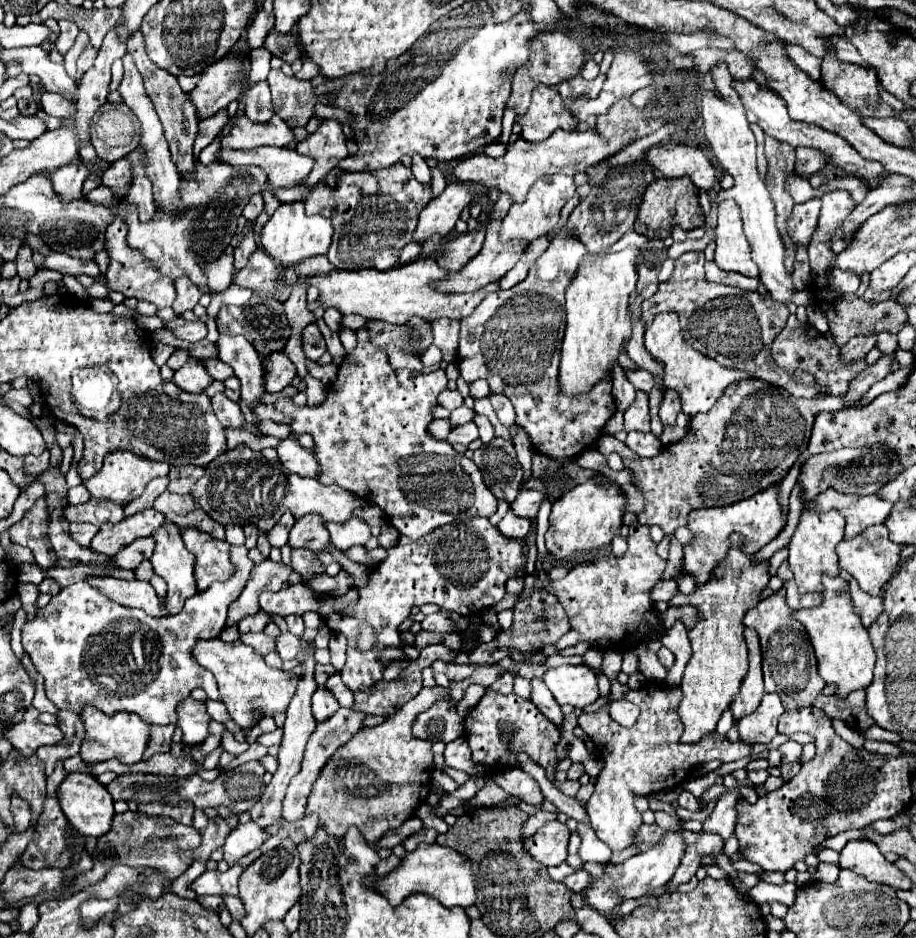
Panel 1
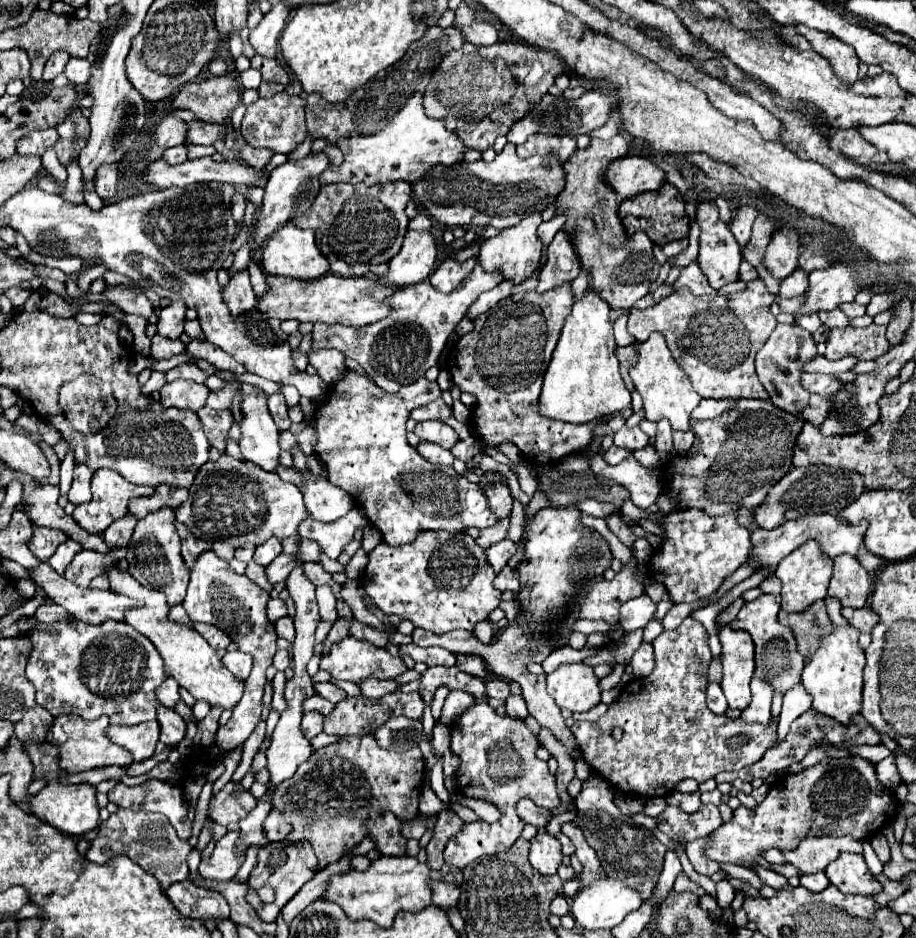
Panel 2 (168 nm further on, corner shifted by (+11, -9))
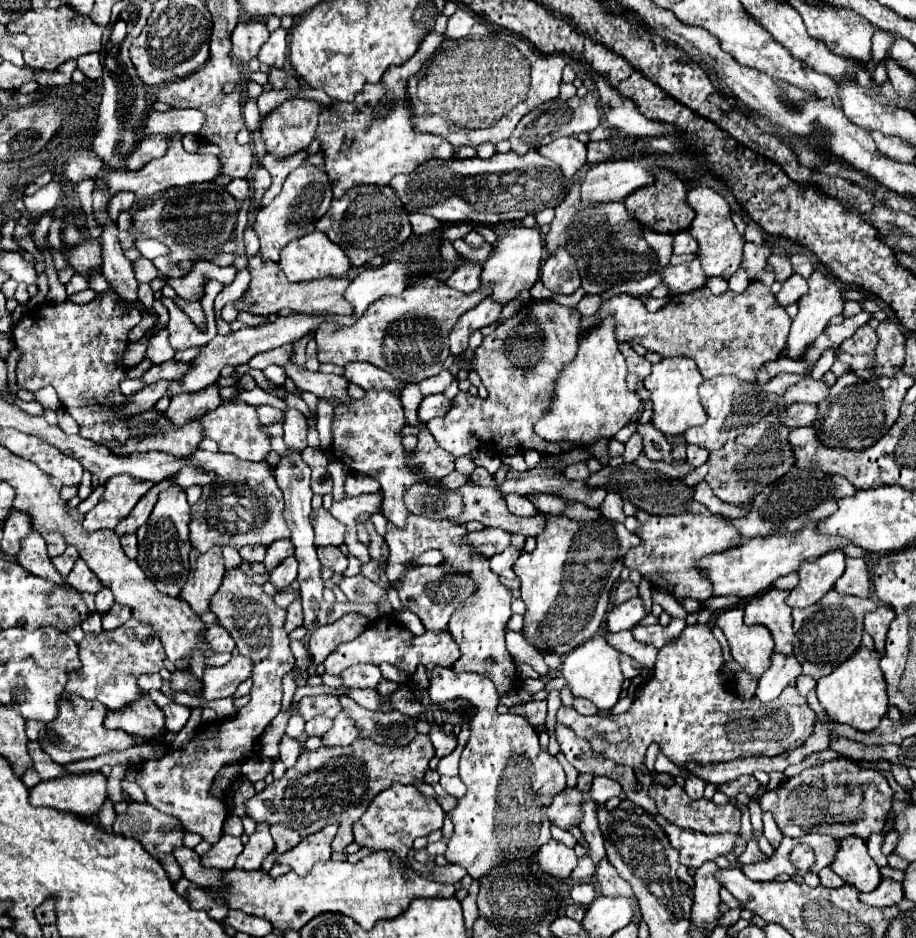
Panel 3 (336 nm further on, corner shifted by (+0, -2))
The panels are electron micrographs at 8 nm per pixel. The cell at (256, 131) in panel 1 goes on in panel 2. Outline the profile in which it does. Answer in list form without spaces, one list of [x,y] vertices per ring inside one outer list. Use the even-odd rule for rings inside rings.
[[[189,120],[187,126],[189,126],[189,130],[187,130],[187,142],[193,142],[193,144],[211,146],[219,136],[227,134],[225,126],[207,124],[207,122],[201,122],[201,120]]]

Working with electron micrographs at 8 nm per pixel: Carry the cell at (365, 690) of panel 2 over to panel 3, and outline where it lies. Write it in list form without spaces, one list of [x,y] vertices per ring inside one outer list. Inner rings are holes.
[[[356,665],[348,667],[348,671],[342,671],[340,675],[344,679],[344,687],[356,687],[356,689],[376,689],[382,681],[382,673],[376,665]]]

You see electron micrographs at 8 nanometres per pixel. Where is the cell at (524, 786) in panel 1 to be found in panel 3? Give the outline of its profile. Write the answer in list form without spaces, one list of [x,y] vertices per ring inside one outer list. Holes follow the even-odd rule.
[[[566,787],[560,795],[556,795],[548,807],[548,819],[562,829],[574,827],[576,819],[580,819],[580,791]]]

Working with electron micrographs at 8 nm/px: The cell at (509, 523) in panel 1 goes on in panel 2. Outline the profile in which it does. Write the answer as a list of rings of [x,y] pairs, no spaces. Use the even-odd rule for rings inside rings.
[[[503,540],[503,542],[497,542],[493,544],[489,550],[487,550],[487,562],[493,566],[495,574],[499,574],[503,570],[503,566],[507,564],[507,560],[515,554],[517,550],[517,544],[511,542],[511,540]]]

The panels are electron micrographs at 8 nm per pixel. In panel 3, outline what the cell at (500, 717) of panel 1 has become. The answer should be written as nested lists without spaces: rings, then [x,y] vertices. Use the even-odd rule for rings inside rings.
[[[436,665],[436,667],[432,669],[428,695],[430,695],[430,699],[432,699],[434,703],[444,703],[444,695],[462,697],[462,699],[470,701],[470,703],[474,705],[474,709],[476,709],[476,713],[474,713],[472,719],[470,719],[470,739],[468,739],[468,743],[466,743],[466,747],[464,747],[464,751],[462,751],[462,757],[460,757],[460,779],[462,779],[462,783],[466,785],[468,791],[466,791],[466,795],[464,795],[462,799],[458,799],[458,807],[456,807],[454,811],[450,811],[450,817],[452,817],[452,823],[454,823],[454,835],[450,837],[450,843],[448,843],[448,849],[446,849],[446,859],[448,859],[448,863],[462,865],[472,879],[480,879],[480,877],[482,877],[492,865],[496,865],[496,863],[504,863],[504,861],[512,861],[512,859],[522,859],[522,857],[534,855],[534,853],[540,849],[540,845],[544,845],[544,843],[550,841],[550,821],[542,815],[542,813],[544,813],[542,809],[548,807],[548,803],[552,801],[552,797],[556,795],[556,791],[564,791],[564,787],[566,787],[566,775],[564,775],[562,765],[556,761],[554,755],[546,753],[546,751],[540,747],[540,743],[538,743],[538,733],[536,733],[534,729],[530,729],[530,723],[528,723],[524,717],[512,715],[512,713],[510,713],[510,715],[500,715],[500,713],[496,711],[496,707],[498,707],[498,693],[496,693],[494,683],[492,683],[486,675],[470,673],[470,671],[458,673],[458,671],[454,671],[454,667]]]

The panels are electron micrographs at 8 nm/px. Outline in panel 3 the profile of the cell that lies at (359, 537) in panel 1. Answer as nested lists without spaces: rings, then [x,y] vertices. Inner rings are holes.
[[[324,507],[316,509],[312,513],[312,525],[316,531],[316,545],[342,545],[344,543],[344,535],[346,535],[346,527],[336,521],[332,515],[328,515],[328,511]]]

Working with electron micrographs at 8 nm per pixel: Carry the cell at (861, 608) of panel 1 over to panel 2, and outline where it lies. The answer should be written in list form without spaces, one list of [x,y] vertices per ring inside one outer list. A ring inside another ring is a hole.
[[[867,606],[859,608],[859,610],[855,610],[855,608],[841,608],[841,614],[851,626],[855,626],[859,630],[859,644],[863,648],[867,648],[869,642],[871,642],[871,630],[879,622],[879,616]]]

